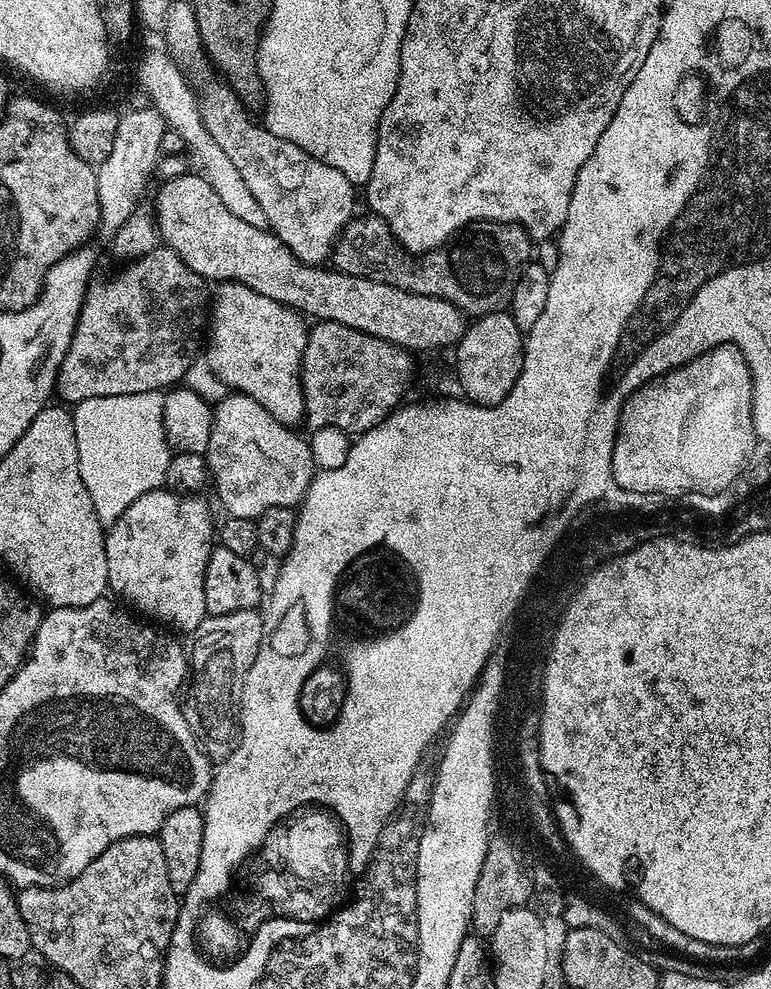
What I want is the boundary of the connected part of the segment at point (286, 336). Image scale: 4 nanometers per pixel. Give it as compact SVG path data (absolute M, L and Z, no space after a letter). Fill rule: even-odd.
M221 281L215 288L217 290L213 291L210 300L212 336L210 340L207 339L205 352L207 346L208 350L204 352L208 365L229 389L254 398L276 421L289 428L301 425L305 414L305 398L301 388L300 370L309 333L305 319L295 309L276 303L241 283Z

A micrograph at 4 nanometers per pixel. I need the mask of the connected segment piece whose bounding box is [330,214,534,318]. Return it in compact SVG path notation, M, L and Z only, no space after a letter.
M375 214L367 215L357 215L340 232L330 257L335 271L365 276L414 294L442 298L472 318L507 309L522 270L534 256L534 241L522 225L473 220L466 229L468 244L449 242L433 252L423 253L419 257L420 264L412 264L413 257L392 237L384 219Z

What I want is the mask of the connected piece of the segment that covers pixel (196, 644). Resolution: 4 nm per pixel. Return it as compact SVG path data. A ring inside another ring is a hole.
M255 608L208 616L191 633L192 649L189 647L186 652L188 677L182 707L200 749L213 762L230 758L240 741L242 686L246 682L246 674L250 674L250 666L254 666L254 658L258 658L263 633L264 617Z

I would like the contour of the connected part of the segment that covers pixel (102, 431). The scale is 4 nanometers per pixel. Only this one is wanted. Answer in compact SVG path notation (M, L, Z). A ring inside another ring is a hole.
M160 392L86 398L75 405L72 421L78 442L78 470L82 474L82 482L86 482L86 490L90 490L90 502L94 502L101 524L110 526L139 496L165 487L166 468L170 466L174 452L168 447L163 409L164 396Z

